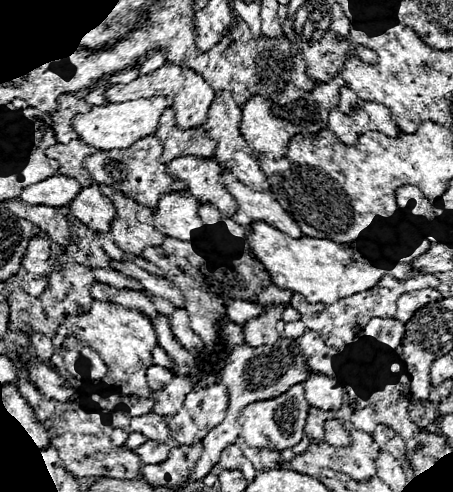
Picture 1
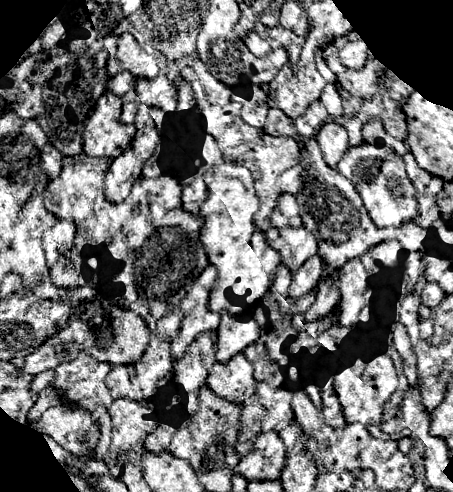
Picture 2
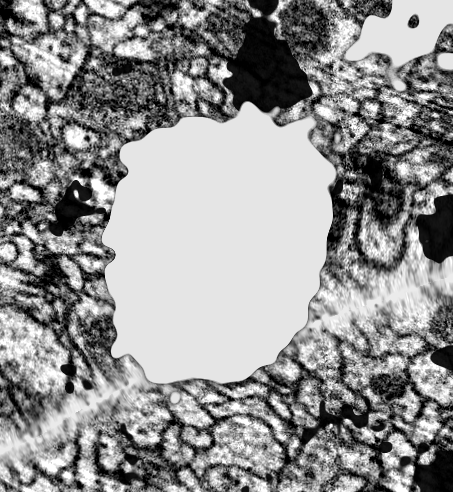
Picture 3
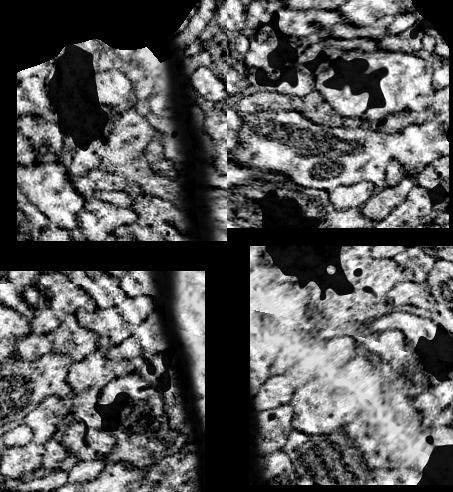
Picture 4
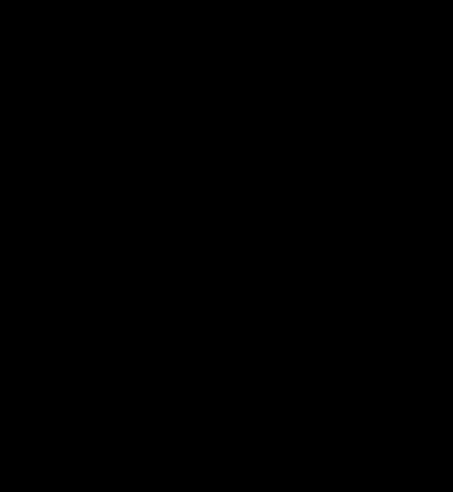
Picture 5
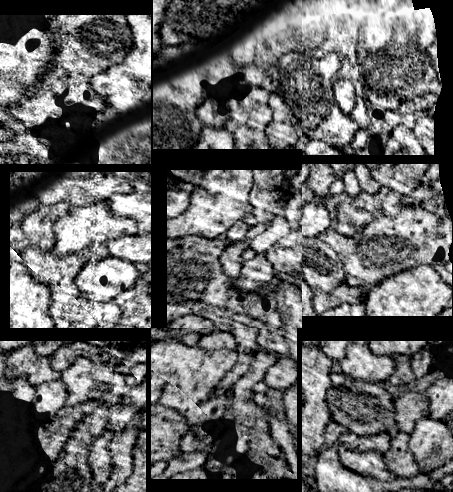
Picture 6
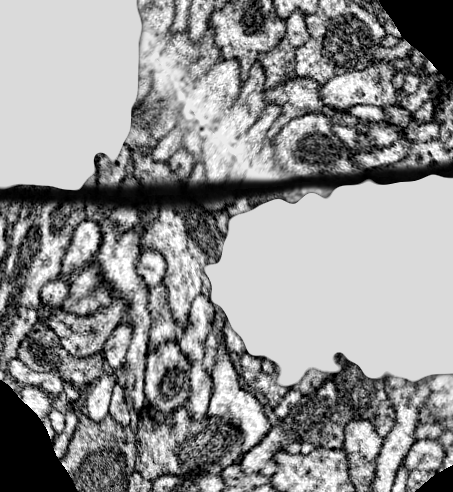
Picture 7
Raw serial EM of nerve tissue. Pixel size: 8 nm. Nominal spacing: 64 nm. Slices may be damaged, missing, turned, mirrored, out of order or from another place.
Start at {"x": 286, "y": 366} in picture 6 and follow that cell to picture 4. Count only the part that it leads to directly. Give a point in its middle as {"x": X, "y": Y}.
{"x": 205, "y": 82}

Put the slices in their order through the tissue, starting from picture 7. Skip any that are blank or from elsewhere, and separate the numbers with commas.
7, 4, 3, 2, 1, 6

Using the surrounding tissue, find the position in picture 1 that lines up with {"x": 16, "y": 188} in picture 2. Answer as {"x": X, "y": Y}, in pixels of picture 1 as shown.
{"x": 448, "y": 102}

